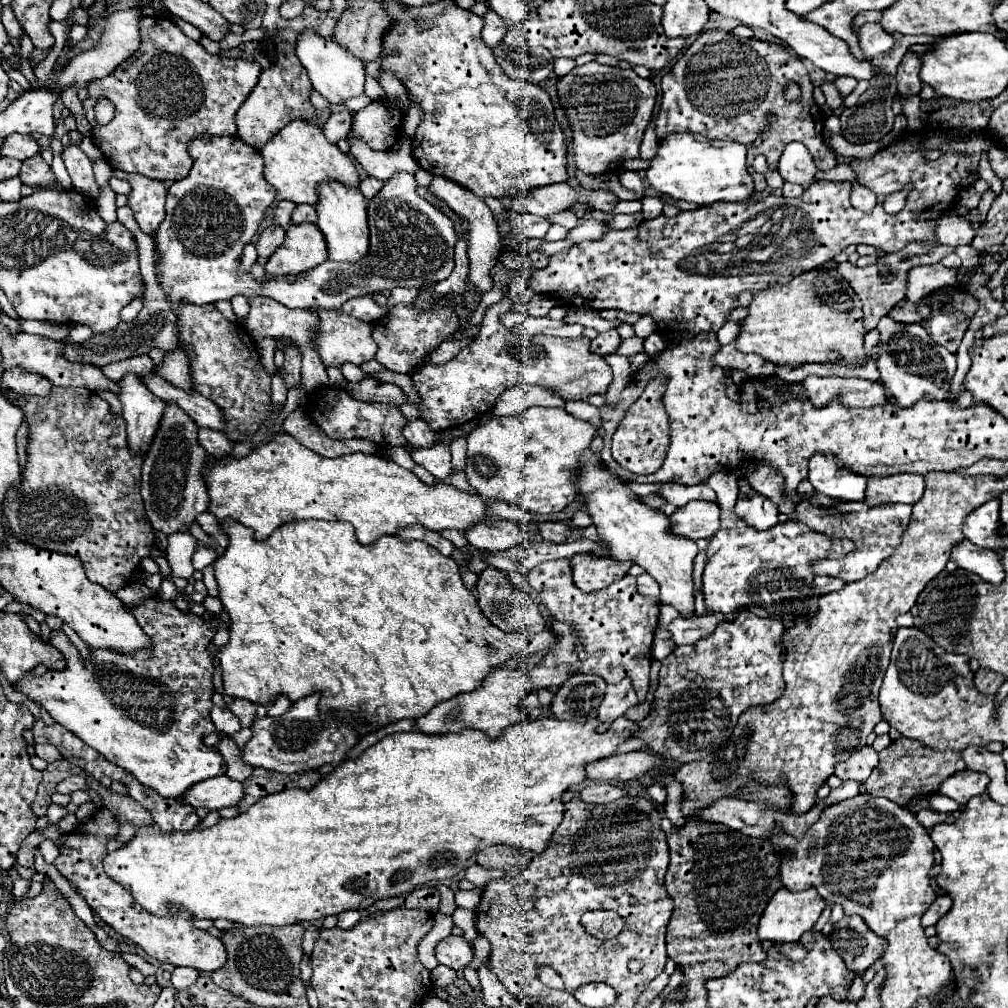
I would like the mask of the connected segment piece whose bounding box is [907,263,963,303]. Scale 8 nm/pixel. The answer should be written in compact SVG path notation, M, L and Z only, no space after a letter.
M941 263L915 267L913 273L909 275L907 299L917 303L917 301L921 301L923 295L931 293L931 289L939 289L939 287L945 287L945 285L959 285L961 277L963 275L961 275L959 269L949 269Z

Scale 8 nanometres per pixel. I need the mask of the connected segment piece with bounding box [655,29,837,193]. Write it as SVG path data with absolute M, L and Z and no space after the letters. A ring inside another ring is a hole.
M711 29L711 31L703 31L685 51L681 61L675 63L675 67L661 79L663 81L663 103L657 115L657 137L665 137L671 131L691 131L691 133L701 133L707 139L723 139L723 141L737 141L749 147L747 151L747 169L753 177L755 183L755 191L761 193L765 191L767 183L765 177L753 171L753 159L757 155L765 155L769 169L775 169L779 163L779 157L785 149L785 145L789 145L791 141L801 141L807 151L811 153L811 157L817 163L819 171L829 171L837 165L835 161L835 153L827 147L827 143L823 141L823 113L817 107L817 103L813 101L813 83L809 79L809 71L807 67L801 63L799 57L789 55L785 45L779 43L765 43L761 39L739 39L723 29ZM789 83L797 83L799 87L807 87L801 89L801 97L797 101L787 101L785 99L785 87ZM769 117L775 117L773 123L769 123ZM757 137L763 137L763 143L759 147L753 147L753 141Z

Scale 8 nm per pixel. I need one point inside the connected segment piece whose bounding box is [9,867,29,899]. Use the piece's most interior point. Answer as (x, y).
(20, 886)

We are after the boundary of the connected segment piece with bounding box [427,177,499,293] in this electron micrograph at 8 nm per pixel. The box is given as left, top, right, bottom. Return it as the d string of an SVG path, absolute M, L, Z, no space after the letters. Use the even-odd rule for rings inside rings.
M433 177L433 181L427 185L427 189L443 199L459 217L463 217L469 223L469 241L467 241L467 257L469 257L469 279L471 283L481 291L487 293L491 291L491 277L489 271L497 263L499 257L499 233L495 225L495 217L491 209L485 205L485 201L477 195L473 195L469 189L445 179L445 177ZM473 271L473 273L471 273Z

